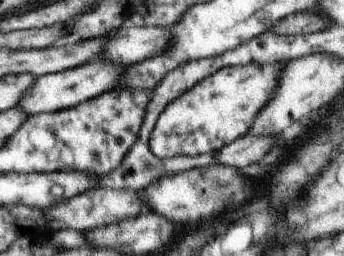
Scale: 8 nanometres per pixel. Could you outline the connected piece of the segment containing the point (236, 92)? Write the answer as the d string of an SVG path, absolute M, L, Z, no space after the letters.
M286 62L225 67L201 79L164 106L149 135L149 150L158 158L218 151L248 133L257 113L271 100Z

